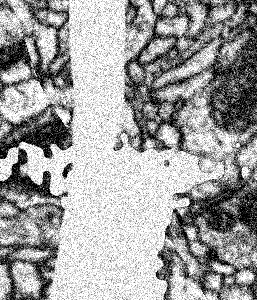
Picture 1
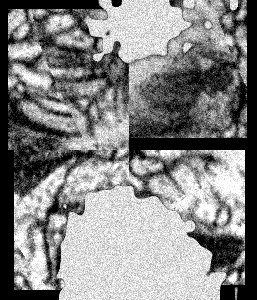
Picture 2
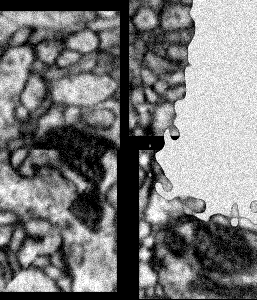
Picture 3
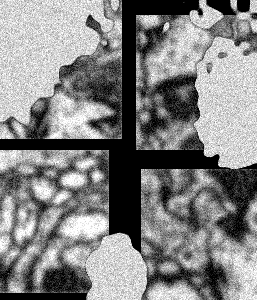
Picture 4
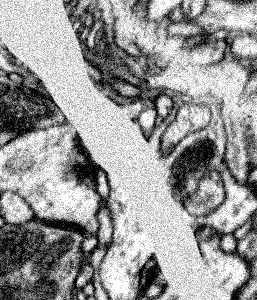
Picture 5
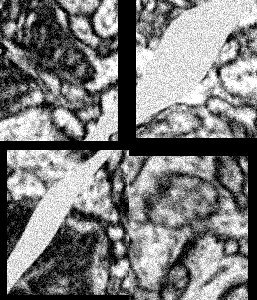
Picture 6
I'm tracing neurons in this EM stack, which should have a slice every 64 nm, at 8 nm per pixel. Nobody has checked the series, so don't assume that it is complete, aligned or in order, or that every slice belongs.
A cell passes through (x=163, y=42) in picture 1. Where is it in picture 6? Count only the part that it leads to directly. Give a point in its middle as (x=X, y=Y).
(x=82, y=30)

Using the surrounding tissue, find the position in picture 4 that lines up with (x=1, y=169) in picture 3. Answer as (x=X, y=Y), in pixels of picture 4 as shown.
(x=156, y=202)

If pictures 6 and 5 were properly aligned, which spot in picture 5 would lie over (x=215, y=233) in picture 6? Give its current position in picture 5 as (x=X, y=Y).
(x=221, y=221)

